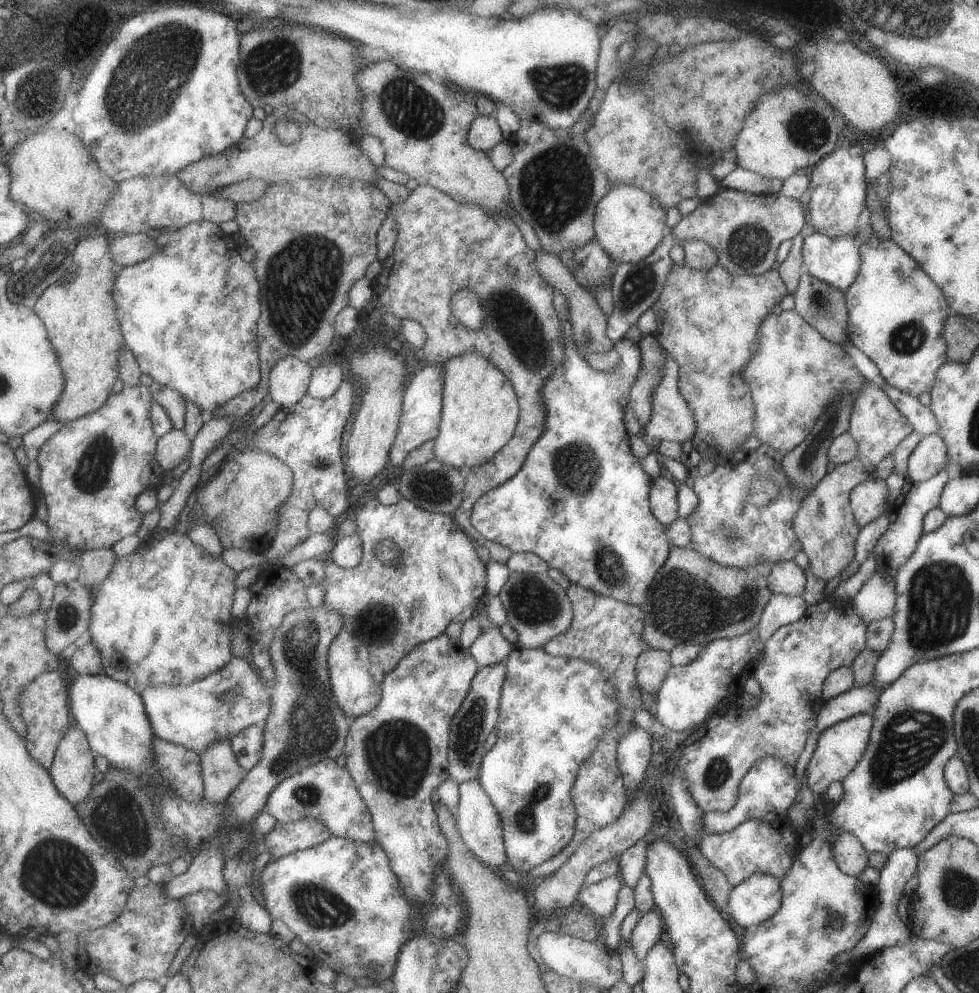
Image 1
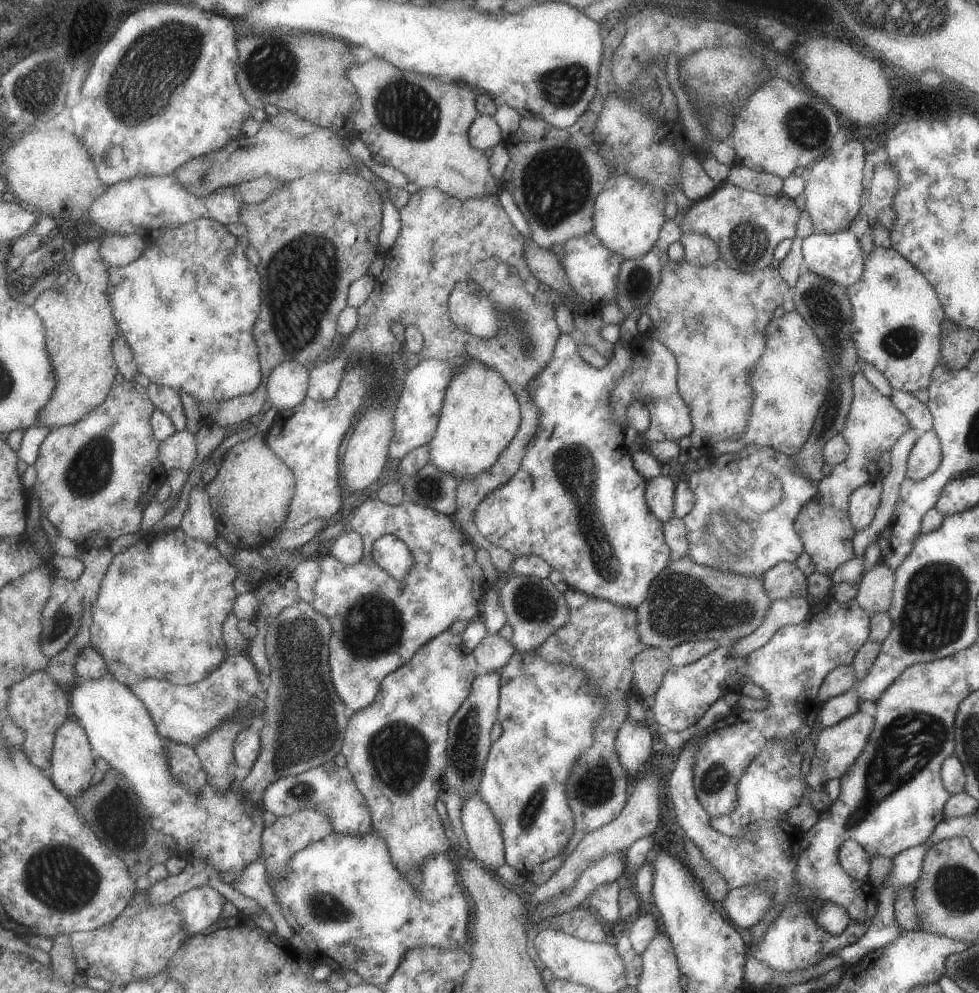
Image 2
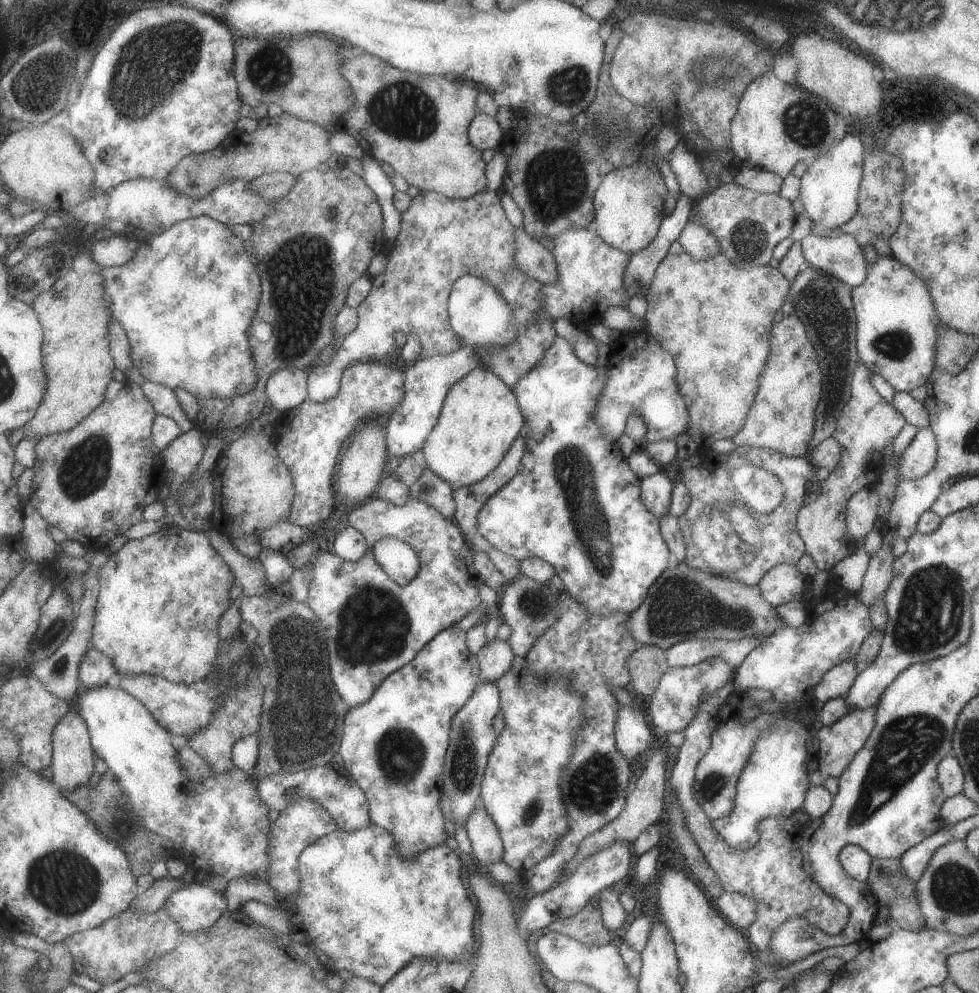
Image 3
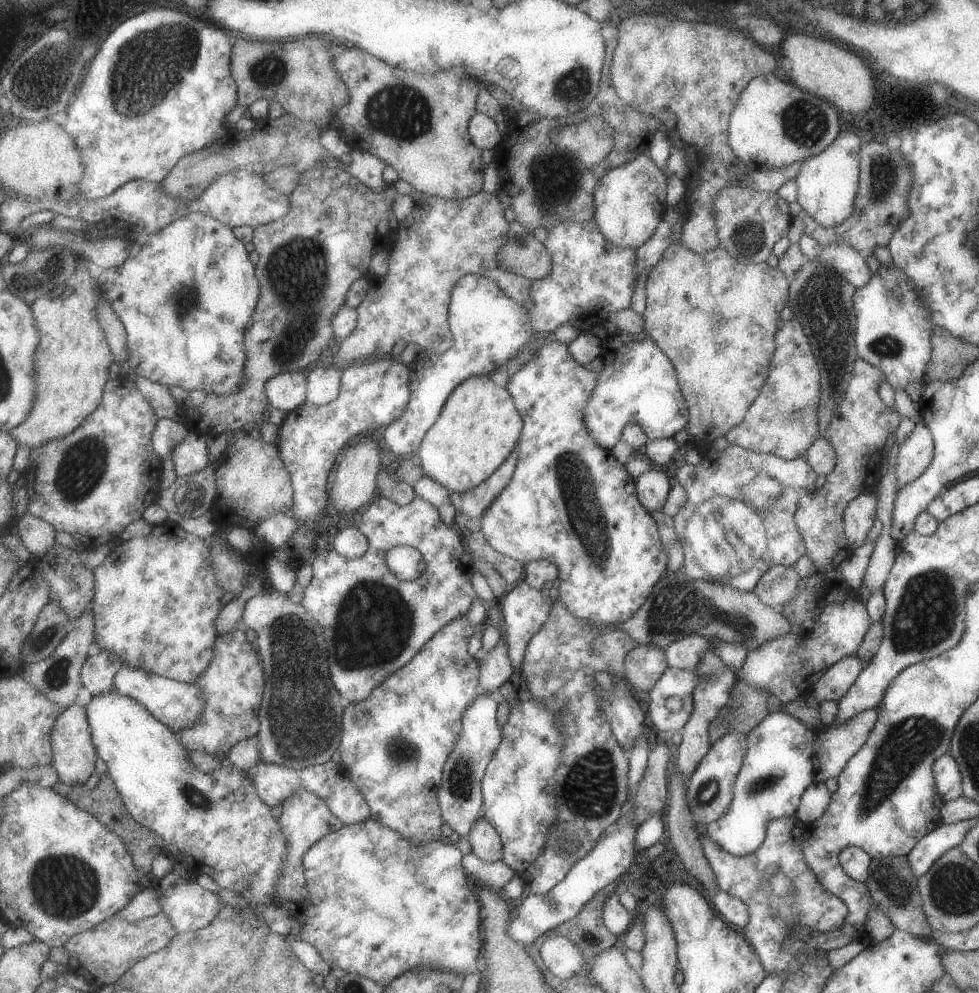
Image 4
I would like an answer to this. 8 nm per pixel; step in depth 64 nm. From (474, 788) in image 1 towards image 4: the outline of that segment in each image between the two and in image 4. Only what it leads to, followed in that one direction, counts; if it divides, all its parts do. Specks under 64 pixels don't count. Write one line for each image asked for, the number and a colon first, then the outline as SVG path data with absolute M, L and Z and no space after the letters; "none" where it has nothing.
2: M479 794L469 796L463 806L463 824L471 846L471 856L489 870L499 870L507 864L507 844L503 826L487 800Z
3: M477 808L475 816L467 820L467 832L473 842L475 858L489 866L505 862L505 842L501 832L485 808Z
4: M483 816L483 820L479 820L479 824L475 824L469 840L471 840L473 852L487 864L503 862L503 858L505 858L503 840L501 840L499 832L495 830L495 826L489 824L489 820L485 816Z

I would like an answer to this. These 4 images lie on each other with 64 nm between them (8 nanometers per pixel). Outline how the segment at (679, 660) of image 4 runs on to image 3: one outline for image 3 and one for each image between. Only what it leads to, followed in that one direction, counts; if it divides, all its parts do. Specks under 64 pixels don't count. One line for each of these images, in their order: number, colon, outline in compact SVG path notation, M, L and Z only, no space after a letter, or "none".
3: M751 636L751 638L741 638L735 642L725 642L725 640L685 640L679 644L673 644L671 648L665 650L667 666L669 668L687 668L695 666L707 658L721 658L723 662L729 664L731 670L737 670L745 656L763 644L765 636Z

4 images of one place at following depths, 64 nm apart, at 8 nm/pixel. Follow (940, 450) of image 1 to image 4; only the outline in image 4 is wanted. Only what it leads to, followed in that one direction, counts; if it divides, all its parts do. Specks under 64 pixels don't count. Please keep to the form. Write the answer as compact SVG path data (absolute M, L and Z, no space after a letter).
M923 422L915 424L907 440L901 442L895 458L895 488L907 486L923 474L933 458L933 436Z

